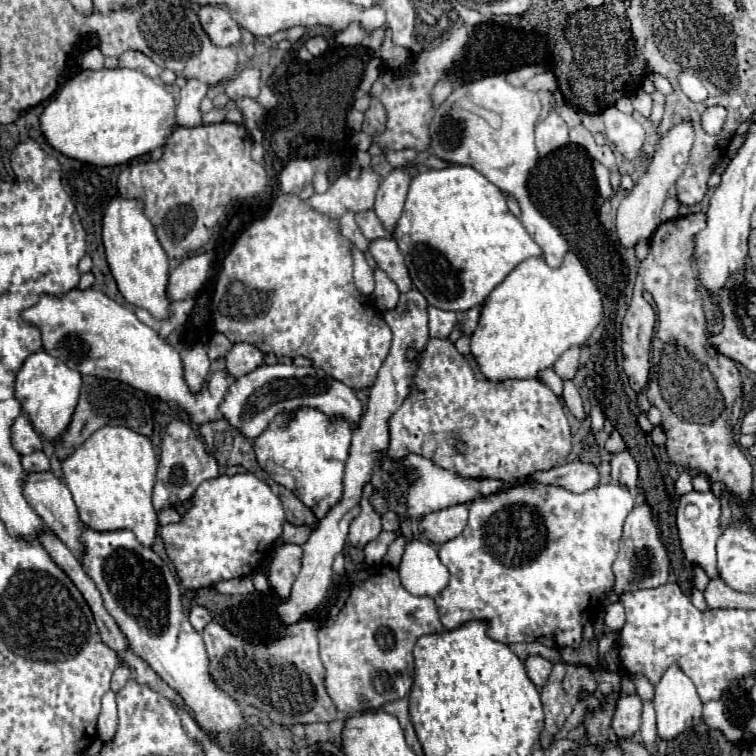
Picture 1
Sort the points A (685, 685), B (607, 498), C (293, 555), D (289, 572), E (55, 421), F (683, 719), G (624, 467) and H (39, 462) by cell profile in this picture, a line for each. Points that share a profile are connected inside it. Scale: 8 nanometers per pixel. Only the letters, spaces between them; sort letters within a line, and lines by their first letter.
A F
B
C D
E
G
H

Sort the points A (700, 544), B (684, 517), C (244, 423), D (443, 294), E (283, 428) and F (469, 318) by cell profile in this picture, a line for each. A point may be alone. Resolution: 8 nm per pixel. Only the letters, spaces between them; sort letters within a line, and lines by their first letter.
A B
C
D
E
F

